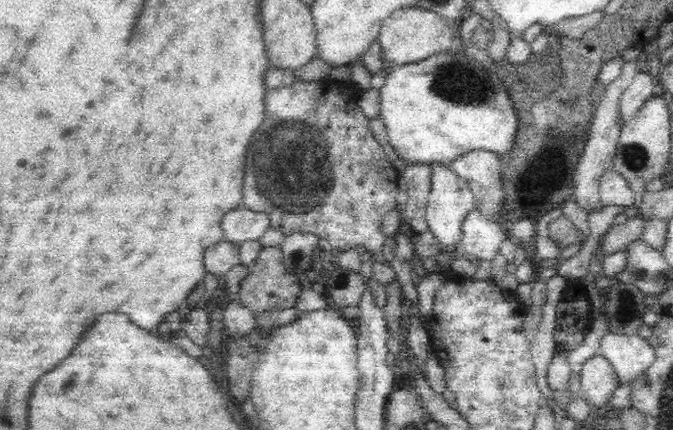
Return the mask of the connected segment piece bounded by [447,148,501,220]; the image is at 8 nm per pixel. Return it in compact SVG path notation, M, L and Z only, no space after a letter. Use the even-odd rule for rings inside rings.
M475 148L474 150L463 152L458 158L451 160L447 167L451 169L458 178L465 180L468 186L474 191L476 202L479 202L479 210L486 217L495 220L495 210L501 197L500 168L501 156L496 151L486 148Z

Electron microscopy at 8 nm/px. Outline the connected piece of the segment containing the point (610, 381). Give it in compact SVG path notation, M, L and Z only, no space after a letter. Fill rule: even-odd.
M594 354L585 358L579 368L579 389L588 404L603 408L616 387L614 371L603 356Z

